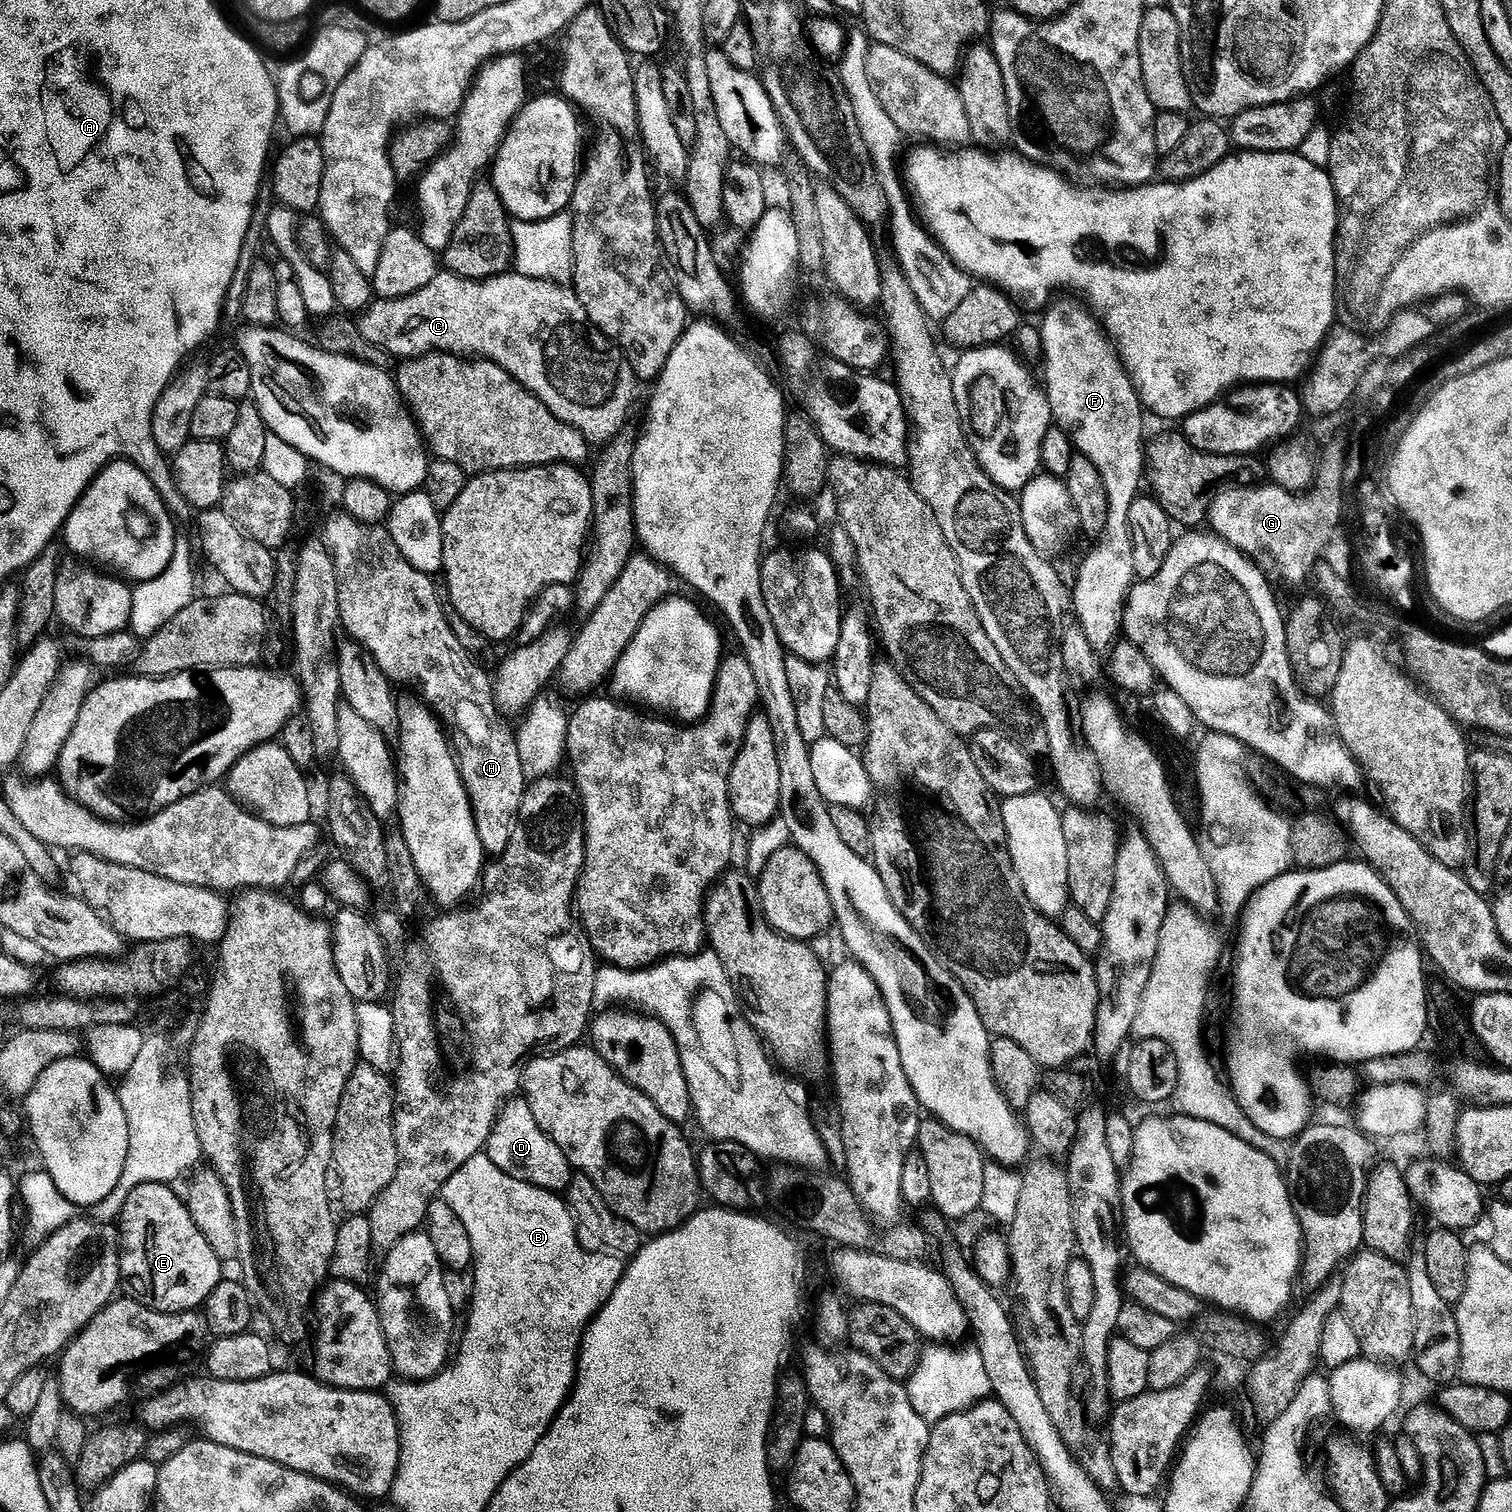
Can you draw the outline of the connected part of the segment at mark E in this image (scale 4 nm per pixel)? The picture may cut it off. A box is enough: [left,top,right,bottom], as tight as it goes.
[122,1184,226,1314]

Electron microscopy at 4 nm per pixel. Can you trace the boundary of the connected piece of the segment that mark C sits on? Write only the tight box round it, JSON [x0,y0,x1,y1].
[359,270,587,408]

